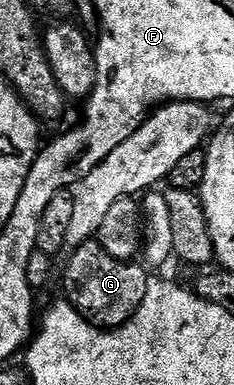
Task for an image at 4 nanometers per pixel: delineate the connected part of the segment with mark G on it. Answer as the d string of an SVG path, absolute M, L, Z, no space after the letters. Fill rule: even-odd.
M97 240L73 247L69 253L70 259L62 270L65 301L71 302L86 321L99 328L117 328L130 321L144 300L144 292L148 292L148 283L152 281L151 275L146 275L147 267L134 260L108 256Z

